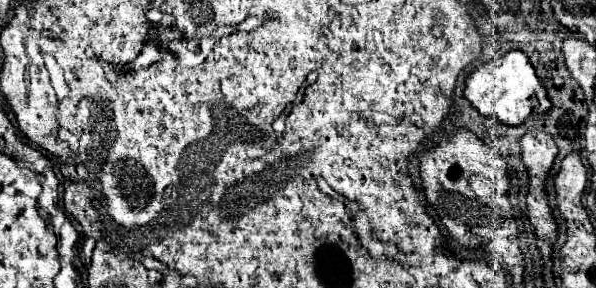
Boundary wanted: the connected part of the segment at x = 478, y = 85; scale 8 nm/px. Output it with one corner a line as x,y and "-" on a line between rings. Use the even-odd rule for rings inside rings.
509,51
499,59
475,69
467,79
465,97
479,113
495,117
509,127
523,125
531,115
545,115
551,109
545,85
535,75
535,69
529,63
527,55
521,51

